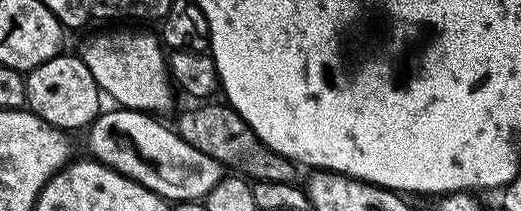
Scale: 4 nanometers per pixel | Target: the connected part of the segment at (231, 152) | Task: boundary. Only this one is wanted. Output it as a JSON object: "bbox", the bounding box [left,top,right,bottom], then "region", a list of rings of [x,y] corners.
{"bbox":[176,104,299,185],"region":[[[200,104],[197,110],[188,110],[176,122],[176,130],[179,141],[198,148],[198,152],[206,152],[206,156],[216,158],[227,167],[234,166],[245,177],[253,181],[274,180],[295,185],[299,179],[299,167],[292,159],[274,153],[268,146],[263,145],[257,138],[257,134],[248,127],[246,120],[231,106],[208,106],[212,104]]]}

